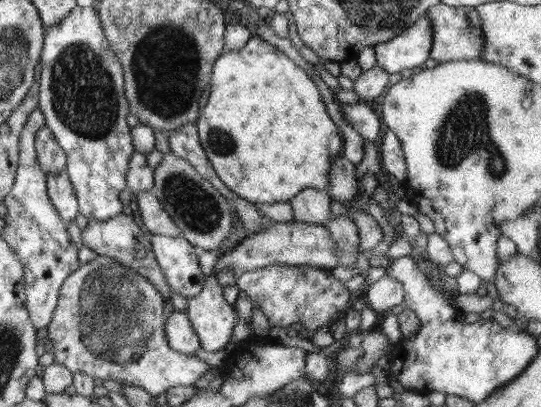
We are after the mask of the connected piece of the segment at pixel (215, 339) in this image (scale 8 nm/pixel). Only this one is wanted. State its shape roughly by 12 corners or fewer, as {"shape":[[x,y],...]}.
{"shape":[[217,278],[187,298],[205,351],[231,349],[237,311]]}

